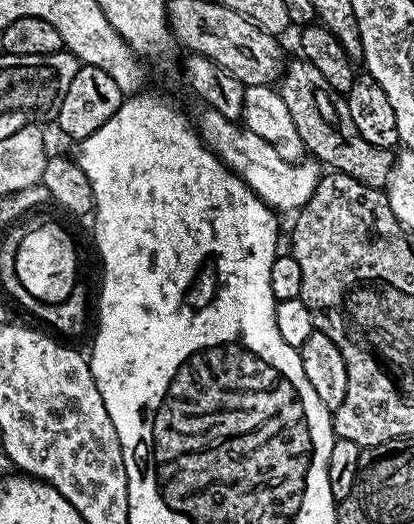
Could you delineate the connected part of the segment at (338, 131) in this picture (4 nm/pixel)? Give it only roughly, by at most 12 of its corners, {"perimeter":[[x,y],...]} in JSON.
{"perimeter":[[312,62],[280,91],[319,165],[385,189],[395,153],[360,135],[345,95]]}

